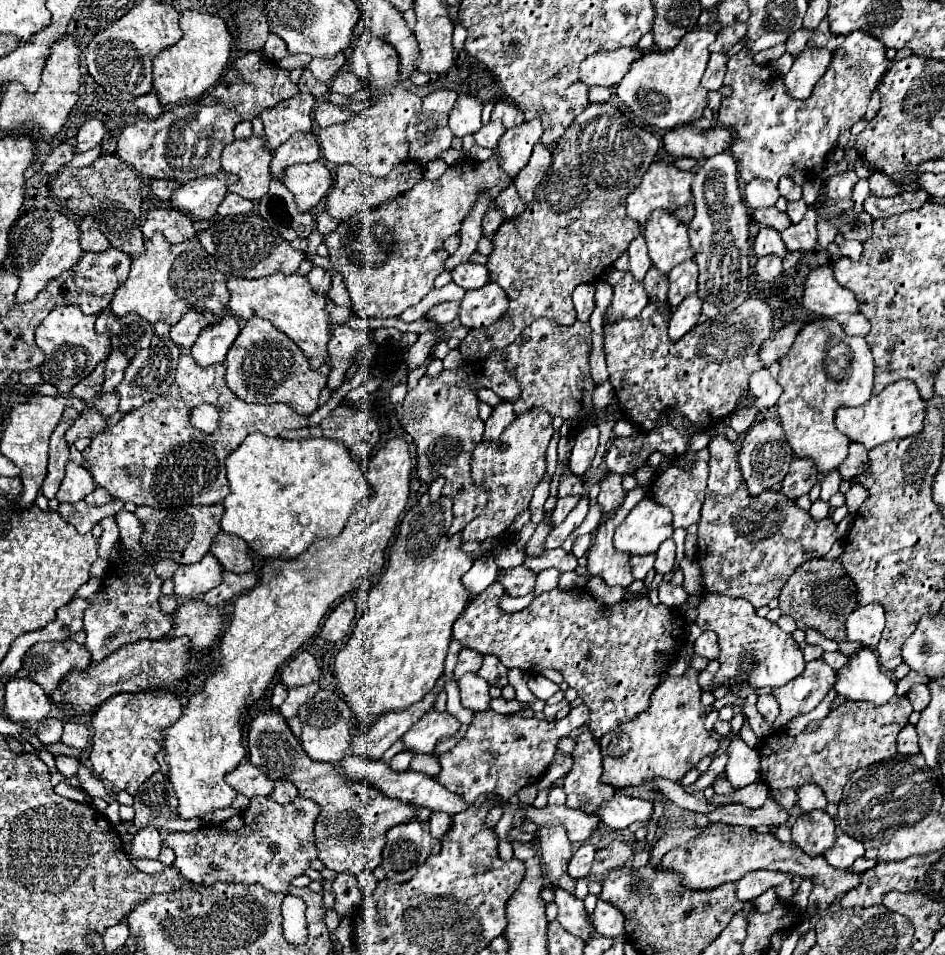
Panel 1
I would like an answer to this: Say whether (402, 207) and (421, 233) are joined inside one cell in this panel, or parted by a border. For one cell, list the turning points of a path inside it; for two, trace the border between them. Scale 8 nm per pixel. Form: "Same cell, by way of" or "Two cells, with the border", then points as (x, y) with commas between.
Same cell, by way of (415, 216)

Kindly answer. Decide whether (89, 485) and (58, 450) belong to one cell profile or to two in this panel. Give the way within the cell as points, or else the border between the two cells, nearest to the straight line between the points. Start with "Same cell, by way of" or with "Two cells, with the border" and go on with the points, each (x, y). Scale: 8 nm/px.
Two cells, with the border (55, 497), (56, 493), (58, 492), (59, 486), (61, 485), (63, 478), (65, 477), (66, 465), (70, 461)

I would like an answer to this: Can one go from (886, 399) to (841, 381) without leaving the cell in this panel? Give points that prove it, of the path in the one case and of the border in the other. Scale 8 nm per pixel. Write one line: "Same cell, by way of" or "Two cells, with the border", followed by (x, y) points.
Two cells, with the border (852, 442), (848, 436), (839, 432), (835, 424), (835, 414), (843, 406), (857, 407), (864, 404), (872, 395)

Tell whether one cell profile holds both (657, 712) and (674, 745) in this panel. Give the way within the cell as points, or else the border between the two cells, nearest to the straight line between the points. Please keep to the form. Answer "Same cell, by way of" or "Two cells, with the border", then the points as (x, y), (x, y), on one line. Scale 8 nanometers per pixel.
Same cell, by way of (670, 728)

